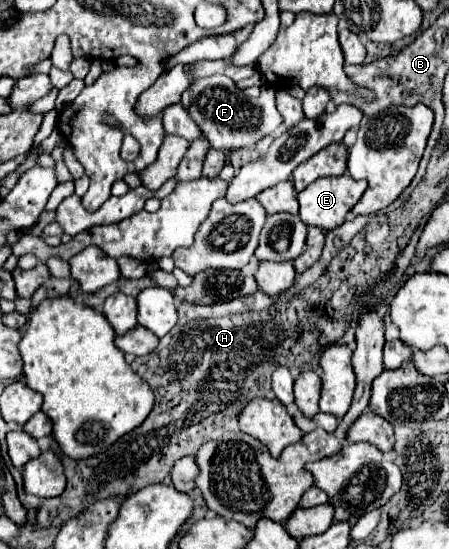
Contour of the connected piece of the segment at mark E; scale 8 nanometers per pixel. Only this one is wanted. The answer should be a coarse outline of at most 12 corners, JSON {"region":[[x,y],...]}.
{"region":[[319,178],[297,194],[305,224],[333,230],[365,180]]}

